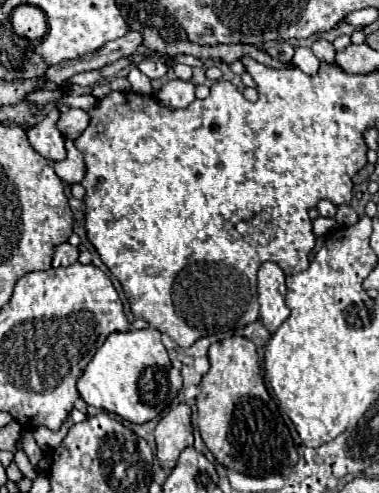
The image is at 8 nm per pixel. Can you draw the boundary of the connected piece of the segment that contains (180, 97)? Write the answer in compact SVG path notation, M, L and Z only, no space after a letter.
M181 79L169 81L155 93L155 99L167 109L183 109L195 99L195 85Z

